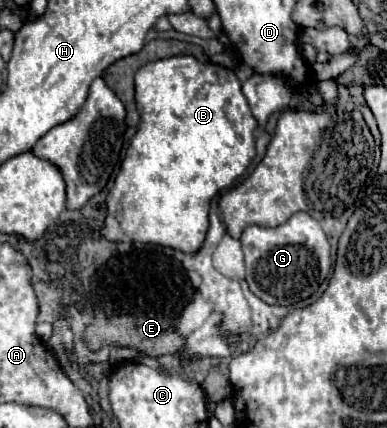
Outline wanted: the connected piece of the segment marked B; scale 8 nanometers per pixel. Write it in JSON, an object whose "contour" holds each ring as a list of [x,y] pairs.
{"contour":[[[190,55],[152,61],[138,69],[134,83],[140,127],[126,151],[114,187],[106,197],[108,211],[102,235],[116,243],[130,237],[134,243],[152,243],[182,253],[196,253],[208,231],[208,209],[212,197],[220,189],[230,187],[234,179],[248,169],[256,155],[254,129],[258,127],[258,121],[242,95],[234,71],[226,71],[214,63],[202,63]]]}

